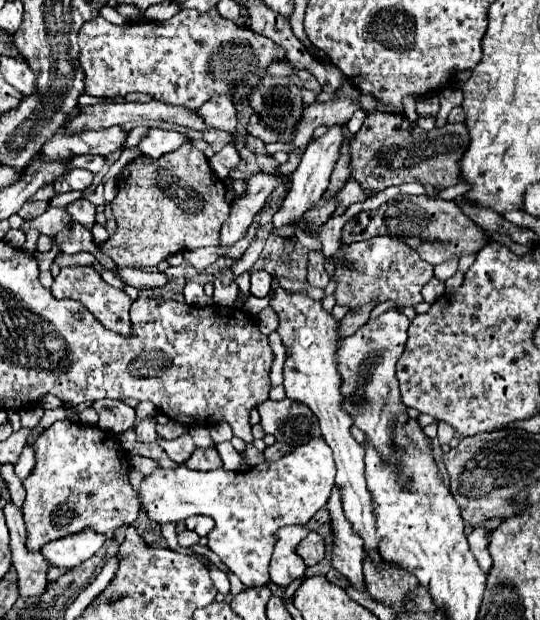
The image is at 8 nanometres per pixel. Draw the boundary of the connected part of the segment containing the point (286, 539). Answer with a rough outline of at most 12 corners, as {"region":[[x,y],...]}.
{"region":[[283,527],[271,557],[271,583],[287,587],[305,573],[293,547],[307,527]]}

